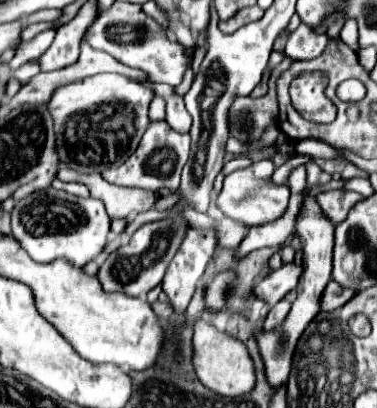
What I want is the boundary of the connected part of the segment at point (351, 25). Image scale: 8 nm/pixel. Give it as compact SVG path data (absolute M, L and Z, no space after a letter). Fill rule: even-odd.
M356 18L354 20L346 20L346 24L340 30L340 38L342 42L346 42L352 50L358 50L358 24Z

